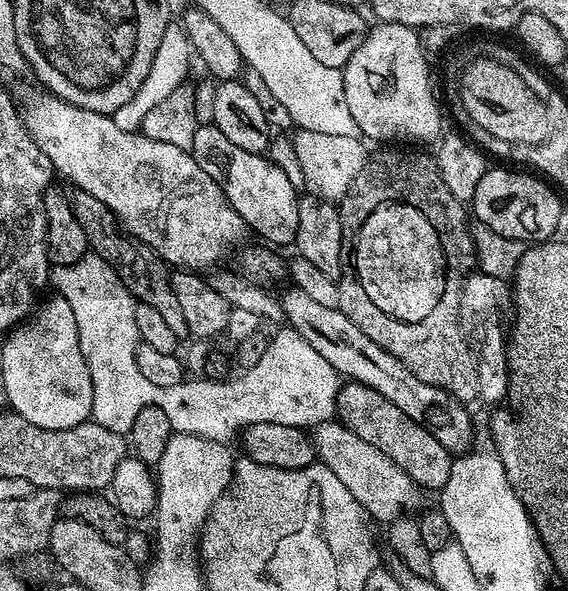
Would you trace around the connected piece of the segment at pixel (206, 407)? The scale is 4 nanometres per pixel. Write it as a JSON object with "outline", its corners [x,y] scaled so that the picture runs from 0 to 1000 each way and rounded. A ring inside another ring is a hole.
{"outline":[[[160,426],[148,431],[144,440],[137,440],[130,447],[116,447],[114,450],[100,450],[90,459],[88,477],[95,486],[97,496],[116,508],[116,514],[123,514],[125,525],[130,528],[130,541],[137,548],[137,575],[144,589],[144,602],[151,609],[151,616],[158,623],[158,643],[162,645],[162,699],[160,712],[180,717],[187,724],[194,724],[194,731],[208,731],[224,736],[227,724],[236,717],[236,704],[243,704],[243,697],[250,697],[250,690],[259,687],[276,687],[285,690],[285,697],[292,697],[292,711],[299,711],[305,729],[312,734],[340,734],[342,738],[356,738],[363,745],[377,745],[396,751],[407,750],[407,741],[424,733],[431,721],[445,721],[447,717],[504,717],[505,721],[526,721],[530,724],[549,724],[565,714],[576,714],[592,699],[592,672],[602,651],[600,635],[592,631],[592,624],[581,616],[574,616],[574,609],[567,609],[567,602],[560,602],[560,596],[553,596],[553,589],[546,589],[546,582],[539,582],[539,575],[532,575],[532,569],[525,569],[521,560],[512,555],[500,555],[495,565],[479,565],[472,574],[472,587],[468,597],[463,599],[461,609],[454,616],[447,616],[447,623],[428,628],[421,636],[410,638],[407,643],[393,646],[379,646],[357,636],[347,638],[347,646],[326,643],[306,650],[306,657],[278,657],[278,650],[264,650],[264,643],[257,643],[257,636],[250,636],[250,629],[243,624],[243,609],[239,607],[239,592],[246,587],[246,563],[243,562],[243,548],[236,548],[236,528],[239,526],[239,506],[232,496],[222,487],[222,481],[215,481],[215,474],[204,464],[204,457],[194,447],[187,447],[171,430]]]}

